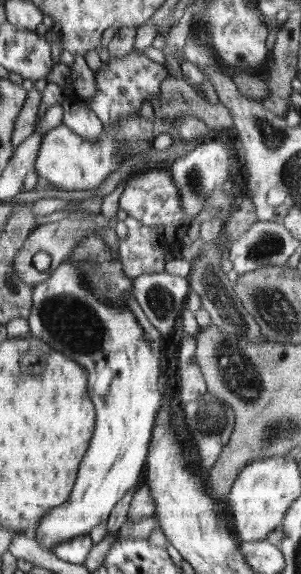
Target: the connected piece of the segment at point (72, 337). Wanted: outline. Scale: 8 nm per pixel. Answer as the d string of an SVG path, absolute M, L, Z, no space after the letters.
M71 259L52 269L50 277L32 289L32 311L27 319L30 333L75 360L87 372L88 396L94 405L96 418L69 500L43 517L32 533L43 549L51 551L58 543L89 534L95 525L106 523L116 503L138 483L145 468L154 421L162 406L162 395L157 385L167 365L166 339L159 351L153 351L151 342L145 340L143 328L127 305L115 308L109 302L99 300L87 287L85 272L79 270Z

